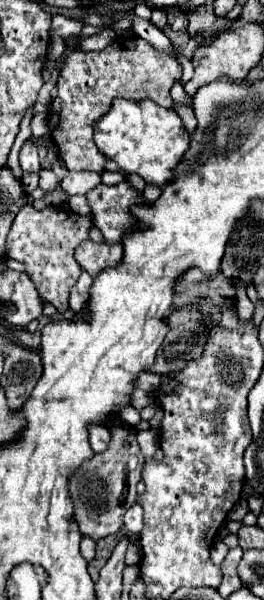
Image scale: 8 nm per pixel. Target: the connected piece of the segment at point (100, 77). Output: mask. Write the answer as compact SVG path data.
M136 37L136 39L116 39L112 41L106 49L102 51L72 51L62 67L60 79L58 79L58 101L54 103L54 111L50 115L50 137L54 141L54 145L58 147L58 155L62 159L62 163L72 171L80 171L80 169L88 169L88 171L96 171L102 173L104 171L104 163L106 157L96 149L94 139L92 139L92 125L110 109L112 99L122 97L122 99L132 99L132 101L142 101L142 99L152 99L154 103L162 105L162 107L172 107L172 99L170 99L170 89L172 85L180 79L182 75L182 67L180 63L166 51L156 49L152 43Z

